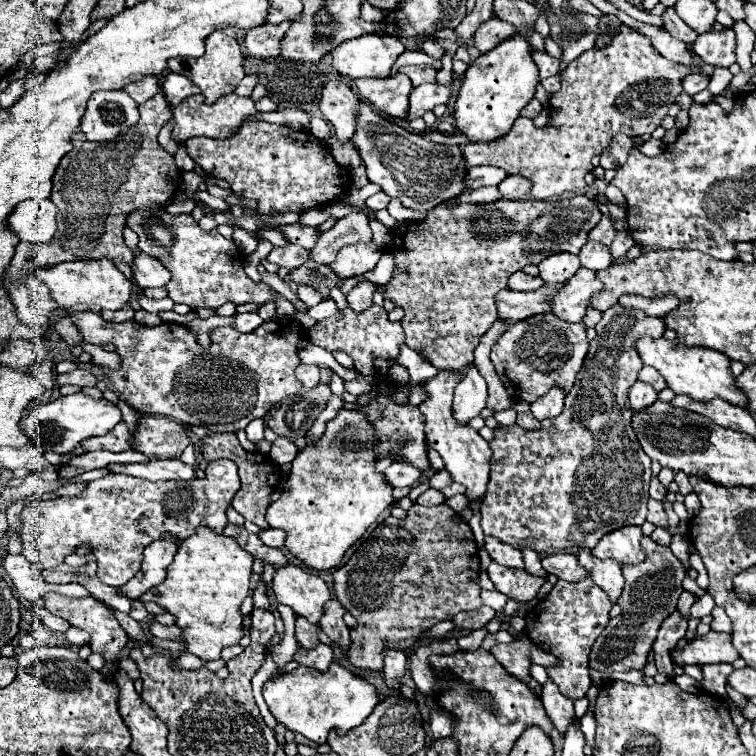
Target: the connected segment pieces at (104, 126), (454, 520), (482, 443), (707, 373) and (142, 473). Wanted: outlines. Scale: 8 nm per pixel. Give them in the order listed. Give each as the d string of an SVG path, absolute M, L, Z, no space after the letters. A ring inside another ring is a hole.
M124 90L94 92L82 118L82 132L92 142L110 142L138 120L138 104Z
M414 504L410 510L408 510L408 516L406 518L394 518L394 516L386 516L356 548L356 552L350 556L350 560L338 568L334 572L334 594L336 598L340 600L340 604L358 620L354 628L350 628L350 638L352 638L352 646L348 650L348 660L352 666L360 668L360 670L382 670L384 668L384 652L390 648L390 650L410 650L414 646L416 640L422 638L422 634L426 630L430 630L432 626L436 626L438 622L444 622L444 620L452 620L460 610L476 610L482 606L482 598L480 598L480 586L478 586L478 570L480 570L480 560L478 560L478 548L476 548L476 542L474 542L474 536L472 536L472 530L470 526L448 506L448 504L440 504L440 506L432 506L432 508L426 508L426 506L420 506L420 504Z
M442 370L432 380L424 382L422 386L428 390L430 398L420 404L420 412L426 416L428 446L434 448L442 456L446 470L452 474L454 482L460 482L460 484L466 486L466 498L468 498L468 506L470 506L470 502L482 500L486 496L492 452L490 452L488 442L474 428L460 426L454 420L454 416L452 416L452 396L454 396L456 384L458 384L458 378L452 370Z
M640 338L636 342L636 352L642 358L644 364L656 368L668 382L668 386L676 394L688 394L694 400L706 402L710 398L722 398L736 406L746 406L746 396L734 386L734 376L730 372L730 360L726 354L710 350L710 348L698 348L698 346L686 346L680 340L666 340L666 338Z
M146 460L138 464L108 464L106 466L114 474L136 476L142 480L192 480L194 468L180 460Z

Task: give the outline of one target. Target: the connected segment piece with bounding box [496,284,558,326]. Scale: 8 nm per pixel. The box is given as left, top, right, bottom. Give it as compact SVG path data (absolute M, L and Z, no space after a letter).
M545 284L534 292L510 292L508 288L504 288L496 296L498 318L504 320L506 326L512 326L534 314L542 314L546 312L546 296L554 295L556 292L556 284Z

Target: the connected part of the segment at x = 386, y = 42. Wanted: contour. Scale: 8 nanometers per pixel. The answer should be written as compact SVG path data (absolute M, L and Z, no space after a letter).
M362 34L332 52L332 66L350 78L388 78L404 50L404 44L396 36Z

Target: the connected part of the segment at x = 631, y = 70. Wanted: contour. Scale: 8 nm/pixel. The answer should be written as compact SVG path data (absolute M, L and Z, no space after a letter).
M620 26L620 32L612 38L612 42L606 48L598 48L592 52L584 52L576 62L572 62L561 75L561 88L550 96L550 122L544 128L536 128L532 120L518 118L514 122L514 128L496 142L490 144L466 144L462 154L466 156L466 162L472 166L498 166L508 170L510 174L520 174L532 180L532 198L536 200L550 200L554 196L560 196L564 192L582 190L586 186L584 176L592 170L590 160L600 154L614 134L626 134L626 136L642 136L652 134L662 118L668 114L668 108L674 104L676 96L682 92L682 76L696 72L694 68L686 68L682 64L670 62L664 56L660 56L650 40L628 26Z

